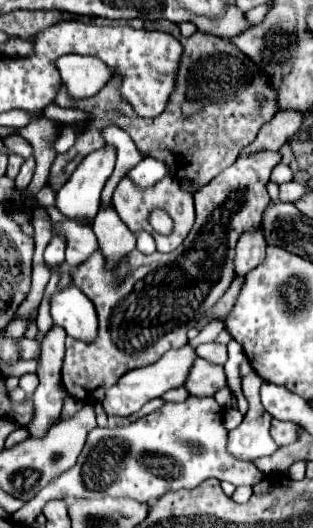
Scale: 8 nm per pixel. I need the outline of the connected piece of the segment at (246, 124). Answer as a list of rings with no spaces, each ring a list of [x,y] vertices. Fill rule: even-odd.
[[[197,31],[195,35],[191,37],[183,37],[183,57],[181,57],[181,67],[179,67],[179,79],[177,79],[177,89],[171,97],[171,105],[169,109],[165,109],[159,117],[155,119],[143,119],[139,115],[121,115],[121,111],[111,111],[111,99],[107,93],[101,93],[101,95],[95,95],[91,99],[85,99],[85,101],[73,101],[67,93],[65,93],[65,87],[61,87],[55,103],[59,107],[65,107],[65,109],[85,109],[85,111],[91,111],[93,113],[93,121],[91,121],[91,127],[89,131],[83,131],[77,139],[77,143],[63,155],[57,155],[53,167],[51,167],[51,175],[49,175],[49,185],[59,191],[63,187],[63,183],[67,181],[67,177],[75,171],[77,163],[91,151],[97,151],[101,147],[105,147],[105,141],[101,137],[101,129],[107,127],[107,125],[117,125],[121,129],[125,129],[131,139],[135,141],[135,145],[139,147],[139,151],[143,155],[151,155],[151,157],[157,157],[161,159],[163,163],[167,163],[169,171],[179,177],[179,179],[191,179],[191,183],[199,189],[203,185],[207,185],[217,173],[221,173],[225,167],[233,165],[239,151],[249,145],[259,129],[275,115],[277,111],[277,101],[275,101],[275,93],[273,93],[273,87],[269,85],[269,81],[255,69],[253,61],[249,61],[231,41],[225,41],[217,35],[211,35],[211,33],[201,33]]]

